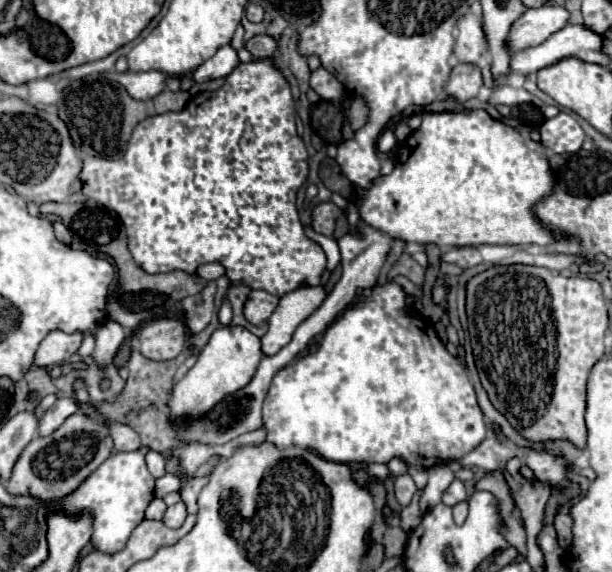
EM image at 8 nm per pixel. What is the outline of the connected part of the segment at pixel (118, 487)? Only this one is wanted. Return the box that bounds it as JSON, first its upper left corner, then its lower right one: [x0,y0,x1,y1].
[53,452,155,552]

